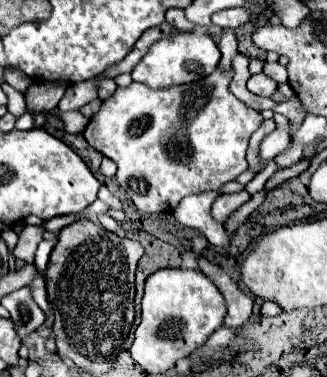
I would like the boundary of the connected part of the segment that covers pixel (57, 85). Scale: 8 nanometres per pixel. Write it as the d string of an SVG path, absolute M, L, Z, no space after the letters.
M34 82L26 96L26 108L32 112L52 112L64 96L68 82Z

